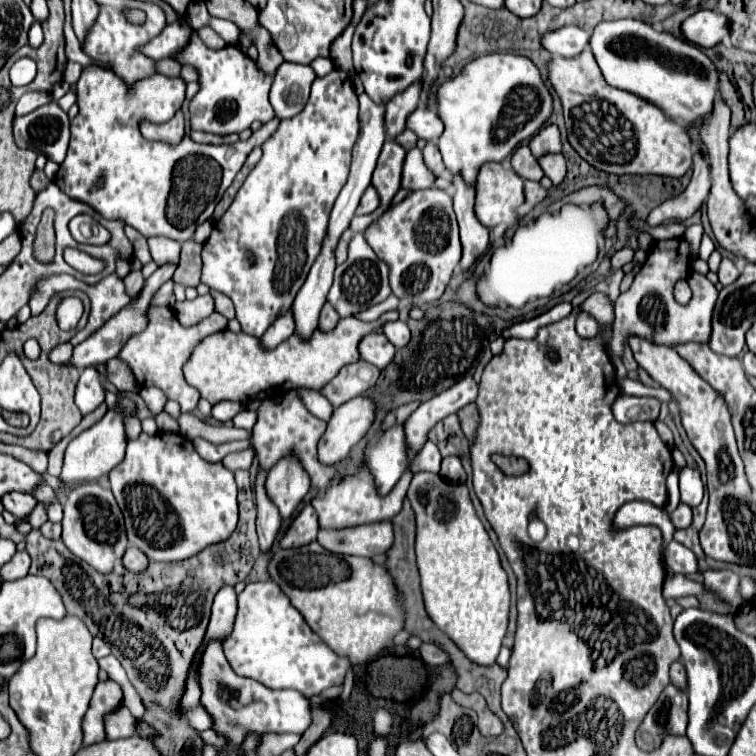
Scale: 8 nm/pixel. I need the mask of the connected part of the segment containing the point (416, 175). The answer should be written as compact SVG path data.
M414 148L406 154L404 160L404 172L402 172L402 188L408 190L418 190L418 188L430 188L434 184L436 176L434 172L426 166L422 158L422 150Z

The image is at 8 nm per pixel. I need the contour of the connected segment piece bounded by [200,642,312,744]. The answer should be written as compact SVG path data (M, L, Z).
M210 642L206 646L206 650L202 654L200 672L202 672L202 680L200 680L202 682L202 704L214 716L214 730L218 734L224 734L228 740L232 740L236 744L242 744L246 730L254 730L260 734L264 734L264 732L296 732L296 734L302 734L312 724L312 708L310 708L310 700L306 696L302 696L296 690L270 690L264 684L260 684L258 680L238 676L230 668L220 644Z

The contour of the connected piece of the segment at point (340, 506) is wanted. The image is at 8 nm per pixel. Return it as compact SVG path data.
M366 470L332 484L326 490L326 494L316 496L312 500L312 506L316 508L316 514L320 518L320 528L342 530L342 528L354 528L354 526L362 526L362 524L392 520L402 510L402 502L404 502L410 478L412 478L410 474L402 476L402 480L394 486L394 490L388 496L378 496L378 492L374 490L374 484L372 484L372 476Z

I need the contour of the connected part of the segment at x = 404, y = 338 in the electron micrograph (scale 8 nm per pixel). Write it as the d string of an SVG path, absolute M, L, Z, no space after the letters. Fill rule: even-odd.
M400 319L384 324L383 333L396 348L404 348L410 342L410 328Z

